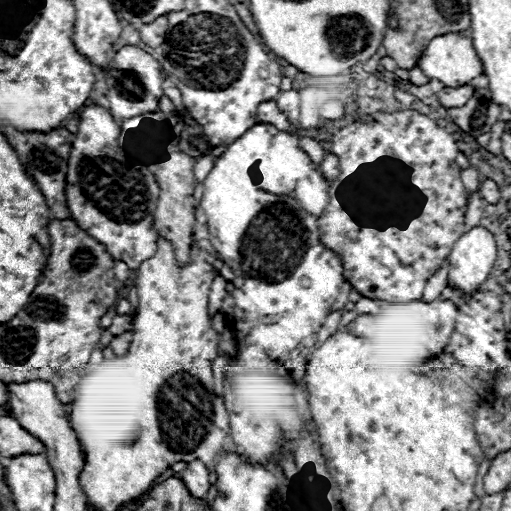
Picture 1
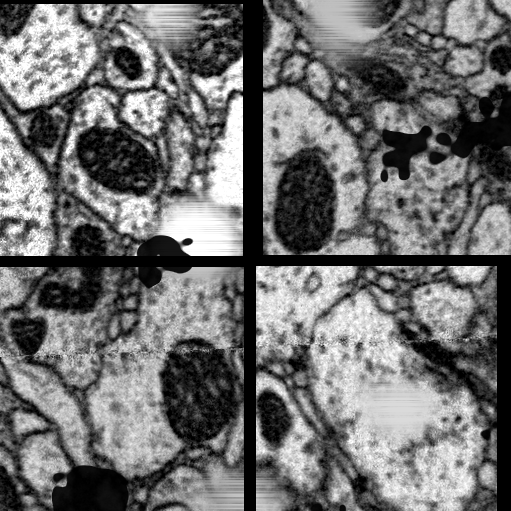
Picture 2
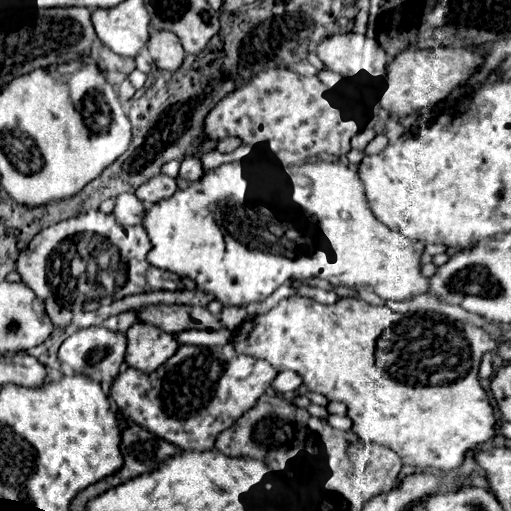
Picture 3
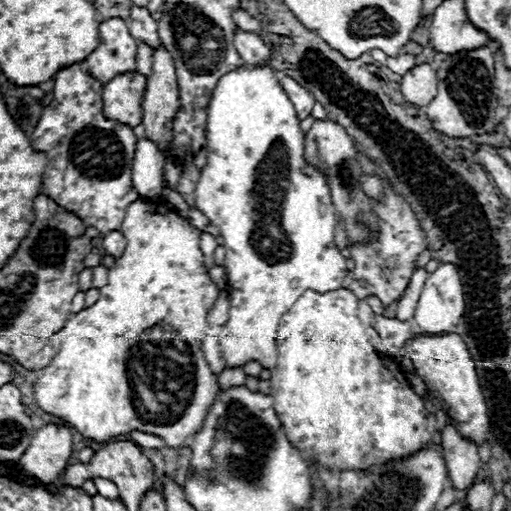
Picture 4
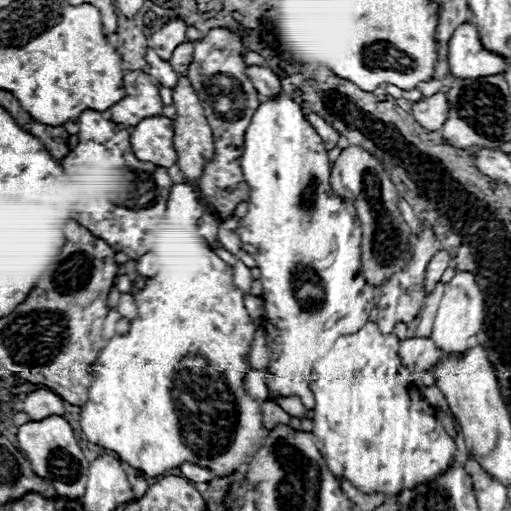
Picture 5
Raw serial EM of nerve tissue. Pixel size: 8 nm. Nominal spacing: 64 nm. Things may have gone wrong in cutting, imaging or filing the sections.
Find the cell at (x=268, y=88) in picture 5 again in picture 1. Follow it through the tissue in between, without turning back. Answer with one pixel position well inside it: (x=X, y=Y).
(x=268, y=113)

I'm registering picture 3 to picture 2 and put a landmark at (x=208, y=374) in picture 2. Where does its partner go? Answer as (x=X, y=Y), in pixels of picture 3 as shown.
(x=411, y=339)

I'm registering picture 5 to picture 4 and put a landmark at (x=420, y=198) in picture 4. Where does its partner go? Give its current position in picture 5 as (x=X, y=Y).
(x=440, y=206)

